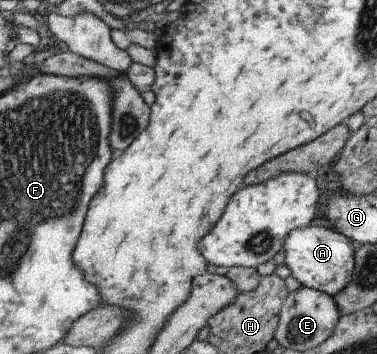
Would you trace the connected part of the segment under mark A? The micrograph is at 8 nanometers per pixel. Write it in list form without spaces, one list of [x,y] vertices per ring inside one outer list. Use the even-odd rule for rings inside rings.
[[[308,225],[303,229],[291,230],[284,239],[283,265],[294,280],[302,287],[316,289],[335,297],[350,282],[355,263],[354,243],[335,230]]]

